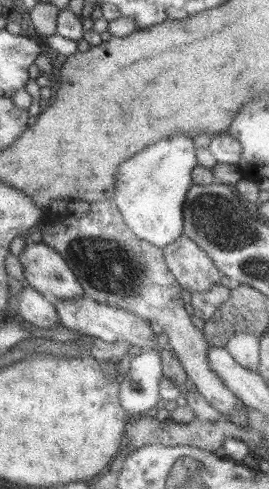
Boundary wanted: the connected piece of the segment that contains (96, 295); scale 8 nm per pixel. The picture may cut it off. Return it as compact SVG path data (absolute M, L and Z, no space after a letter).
M113 198L92 202L89 204L89 213L84 214L84 217L76 217L76 213L74 215L60 215L60 219L56 219L56 223L52 223L40 232L41 241L61 255L70 271L76 276L86 296L98 303L128 311L128 313L147 322L157 323L168 338L166 345L177 356L176 358L187 375L188 382L195 386L198 393L214 409L223 415L228 415L228 417L234 415L231 421L244 424L247 417L247 407L210 370L208 358L206 358L207 341L203 333L192 325L190 315L184 310L182 289L165 265L162 248L153 246L132 233L132 230L124 223Z

